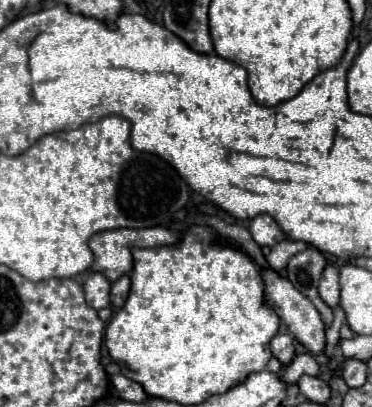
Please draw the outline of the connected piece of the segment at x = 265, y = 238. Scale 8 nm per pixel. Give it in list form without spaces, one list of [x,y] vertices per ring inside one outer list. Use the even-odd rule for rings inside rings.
[[[260,214],[250,222],[250,234],[260,246],[274,246],[286,238],[274,218],[268,214]]]

